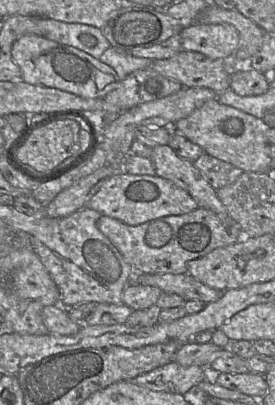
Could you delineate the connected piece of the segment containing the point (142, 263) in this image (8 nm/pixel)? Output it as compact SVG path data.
M202 207L186 214L164 216L135 226L102 215L96 226L121 253L135 275L187 273L189 261L243 238L242 230L235 223L225 222Z

